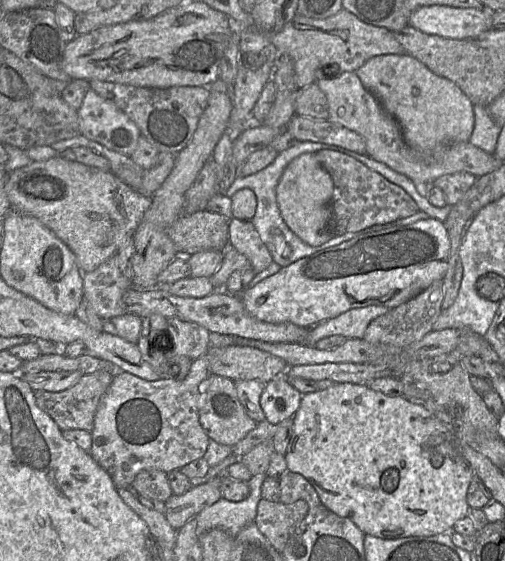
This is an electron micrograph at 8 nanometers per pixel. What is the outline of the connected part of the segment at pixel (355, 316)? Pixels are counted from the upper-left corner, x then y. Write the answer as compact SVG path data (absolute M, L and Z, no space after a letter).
M375 305L348 310L336 318L315 325L301 344L314 345L333 335L341 335L347 339L363 339L371 321L388 310L387 307Z

